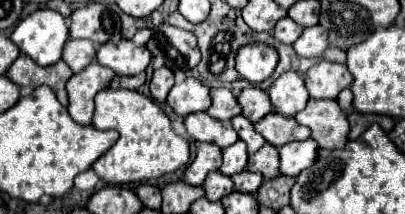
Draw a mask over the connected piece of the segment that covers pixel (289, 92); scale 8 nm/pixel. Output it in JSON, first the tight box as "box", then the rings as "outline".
{"box":[268,71,308,117],"outline":[[[294,71],[280,75],[268,89],[272,107],[276,113],[284,117],[294,117],[308,103],[308,91],[304,87],[304,79]]]}

